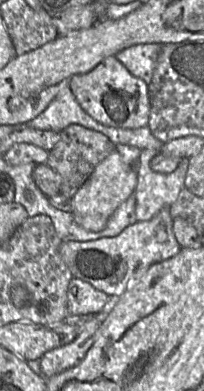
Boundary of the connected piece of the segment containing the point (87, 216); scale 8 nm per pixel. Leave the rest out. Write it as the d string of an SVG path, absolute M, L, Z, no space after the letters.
M114 150L96 166L87 181L71 199L71 213L75 222L88 231L102 231L113 212L134 194L137 178L135 167L125 163L121 155Z

